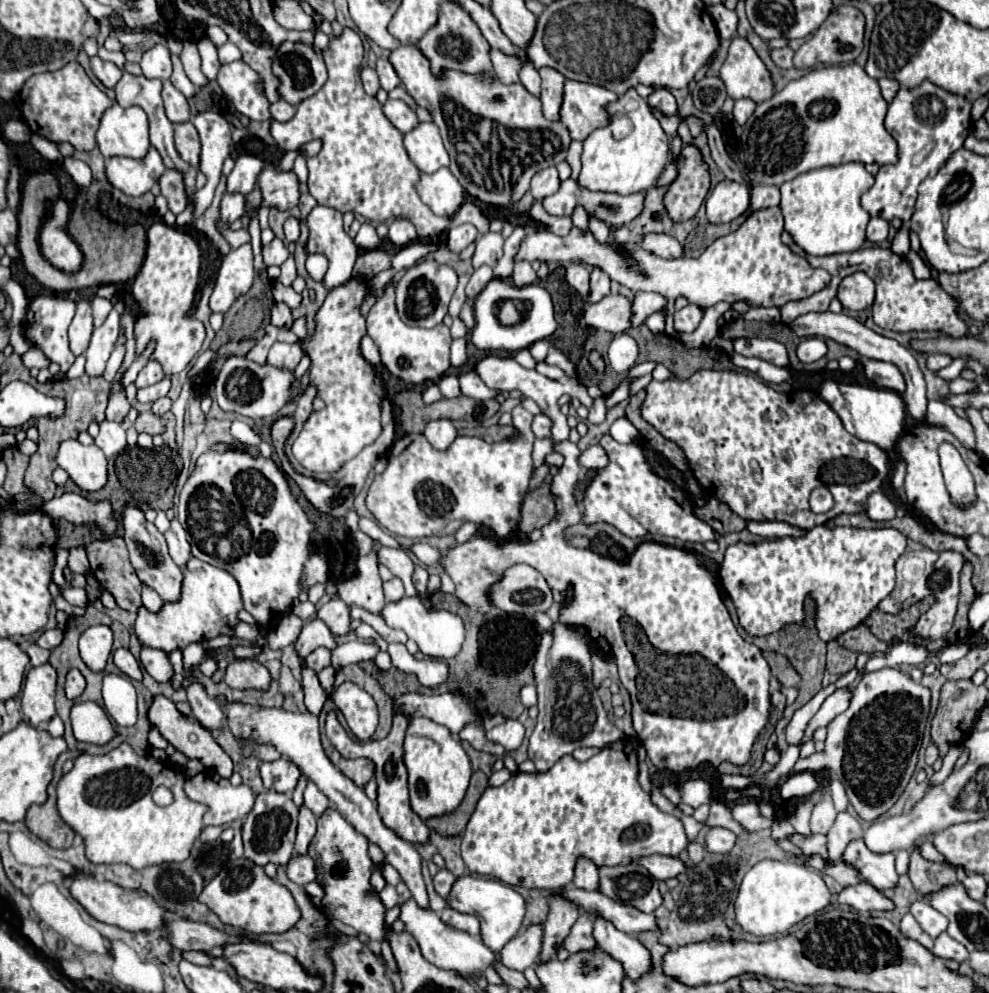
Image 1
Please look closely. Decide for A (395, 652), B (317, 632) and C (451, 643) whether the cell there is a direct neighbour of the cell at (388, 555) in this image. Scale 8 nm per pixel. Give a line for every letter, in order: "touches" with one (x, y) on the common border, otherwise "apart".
A: apart
B: apart
C: touches (413, 596)

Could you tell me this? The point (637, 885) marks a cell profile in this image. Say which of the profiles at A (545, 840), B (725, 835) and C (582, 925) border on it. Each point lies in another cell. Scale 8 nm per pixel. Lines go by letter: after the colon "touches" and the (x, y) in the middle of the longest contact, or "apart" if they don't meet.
A: touches (617, 864)
B: apart
C: apart

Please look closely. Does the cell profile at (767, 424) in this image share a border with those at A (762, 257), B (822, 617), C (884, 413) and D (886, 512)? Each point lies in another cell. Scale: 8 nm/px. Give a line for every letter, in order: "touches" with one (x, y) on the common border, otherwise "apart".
A: apart
B: touches (815, 526)
C: touches (845, 428)
D: touches (868, 498)

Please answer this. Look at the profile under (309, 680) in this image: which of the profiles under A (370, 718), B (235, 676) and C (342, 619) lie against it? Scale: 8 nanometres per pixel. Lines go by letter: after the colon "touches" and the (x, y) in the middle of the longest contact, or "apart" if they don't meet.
A: touches (321, 685)
B: apart
C: apart

